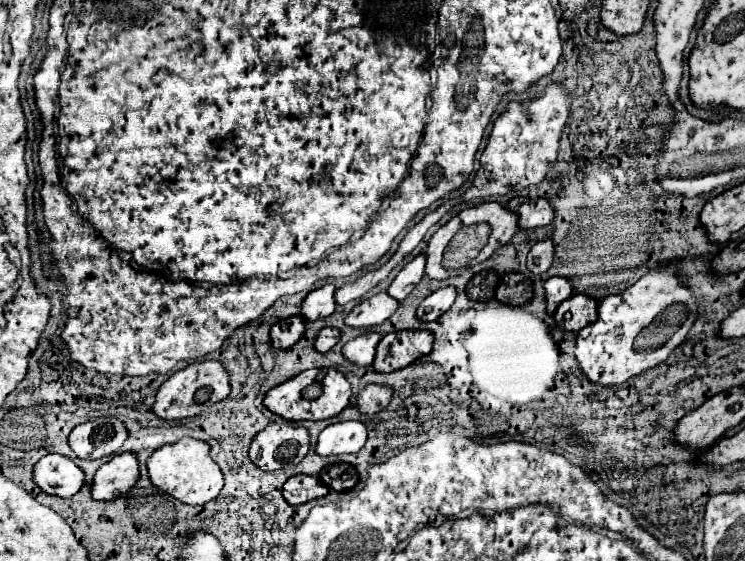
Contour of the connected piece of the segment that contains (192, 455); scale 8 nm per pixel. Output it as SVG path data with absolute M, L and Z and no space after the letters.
M185 436L175 444L159 446L147 458L147 472L149 472L149 480L153 482L153 486L173 496L175 500L183 504L191 504L191 506L207 504L215 500L223 488L223 474L219 466L209 458L209 444L195 440L191 436Z

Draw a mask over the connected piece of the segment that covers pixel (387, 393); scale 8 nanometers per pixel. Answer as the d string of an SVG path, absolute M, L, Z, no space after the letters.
M369 384L357 394L357 408L361 414L367 414L367 416L377 414L391 402L391 396L393 396L391 388Z

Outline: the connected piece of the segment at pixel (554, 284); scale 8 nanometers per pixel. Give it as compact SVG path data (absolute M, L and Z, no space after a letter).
M553 276L545 282L545 304L547 304L547 312L553 314L555 308L567 300L569 296L573 294L573 286L571 286L571 280L565 280L565 278L559 278L559 276Z

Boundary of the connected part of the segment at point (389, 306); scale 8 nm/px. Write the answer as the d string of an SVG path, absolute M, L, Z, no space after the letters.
M381 292L373 298L357 304L345 316L345 324L351 328L377 326L377 324L383 324L395 312L395 308L399 308L399 302L395 302L395 298L391 298L387 292Z

